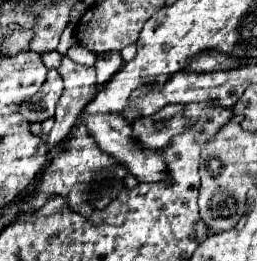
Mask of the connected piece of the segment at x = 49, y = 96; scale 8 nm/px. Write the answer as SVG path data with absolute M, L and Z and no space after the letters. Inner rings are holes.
M49 69L45 83L41 85L41 89L25 99L17 109L19 113L27 119L27 121L45 121L49 117L55 115L55 105L61 97L61 89L63 89L63 81L61 75L57 73L57 69Z

